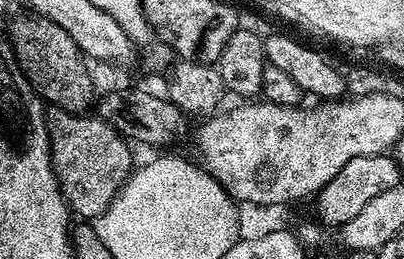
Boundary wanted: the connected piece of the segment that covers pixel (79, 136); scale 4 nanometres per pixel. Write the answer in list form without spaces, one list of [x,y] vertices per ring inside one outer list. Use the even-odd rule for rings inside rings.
[[[53,105],[47,106],[45,113],[54,176],[58,179],[62,196],[79,220],[97,220],[130,178],[135,166],[131,144],[111,123],[93,114],[65,111]]]

